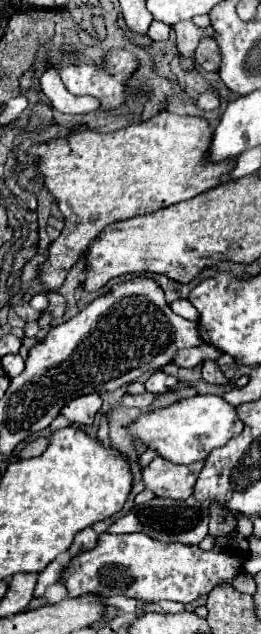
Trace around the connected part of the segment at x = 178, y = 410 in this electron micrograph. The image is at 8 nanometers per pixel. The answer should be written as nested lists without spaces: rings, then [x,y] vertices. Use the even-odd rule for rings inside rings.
[[[212,394],[182,398],[166,408],[144,412],[128,424],[128,434],[134,440],[140,440],[158,456],[174,464],[192,464],[196,460],[204,460],[208,452],[224,446],[238,432],[242,432],[242,422],[238,420],[234,406],[228,404],[224,398]]]

